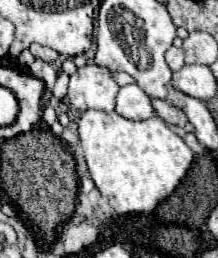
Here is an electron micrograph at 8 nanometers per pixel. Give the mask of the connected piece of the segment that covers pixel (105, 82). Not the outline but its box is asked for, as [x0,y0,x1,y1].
[68,63,118,111]

